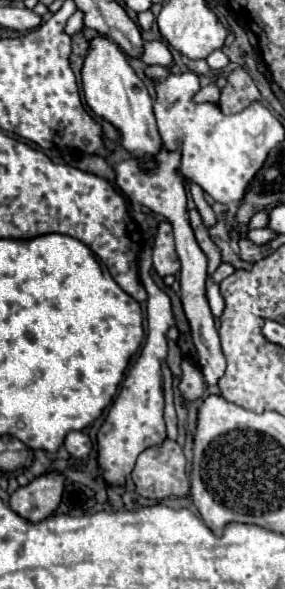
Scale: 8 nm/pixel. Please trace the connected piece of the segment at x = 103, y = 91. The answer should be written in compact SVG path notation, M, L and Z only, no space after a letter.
M94 36L90 40L90 48L82 64L82 88L86 104L92 112L106 118L122 132L124 148L140 158L152 156L162 148L162 138L156 130L156 118L152 114L152 98L114 40L104 36Z

